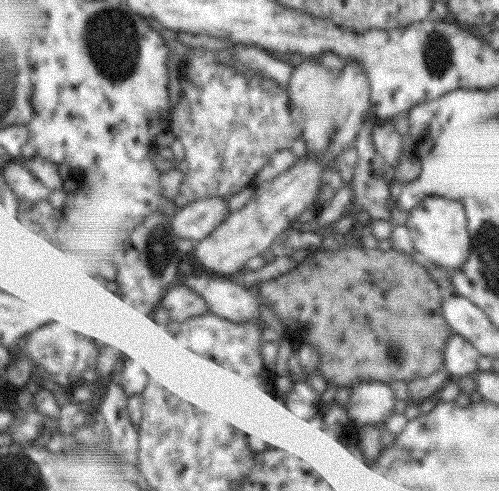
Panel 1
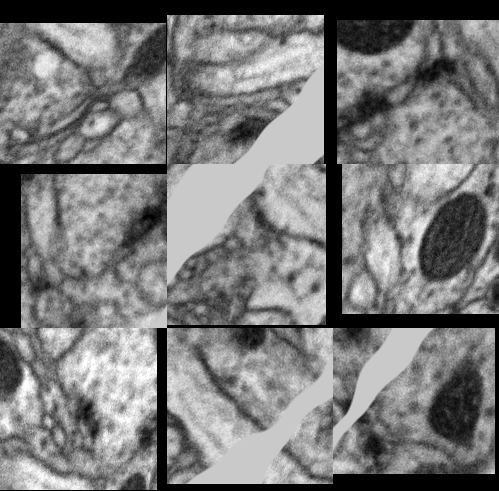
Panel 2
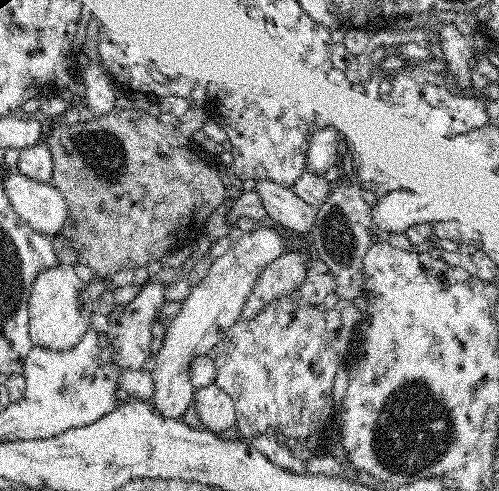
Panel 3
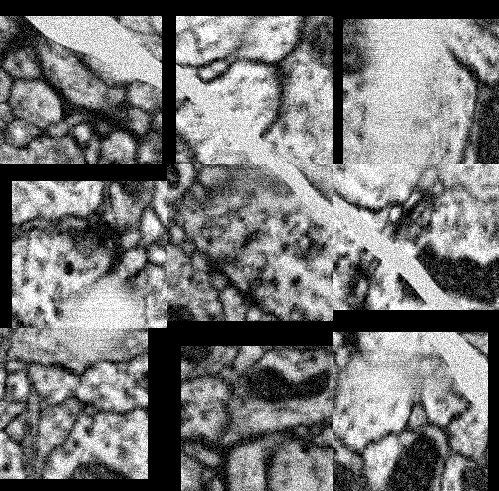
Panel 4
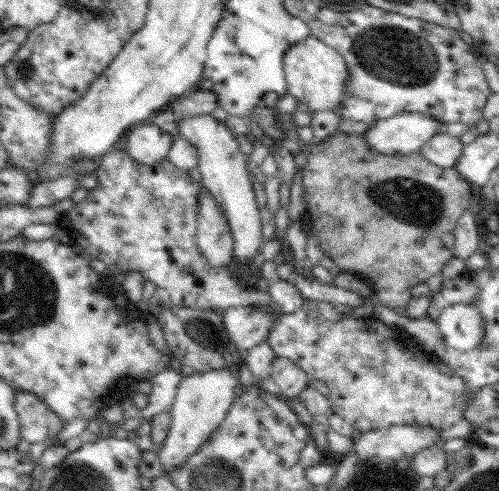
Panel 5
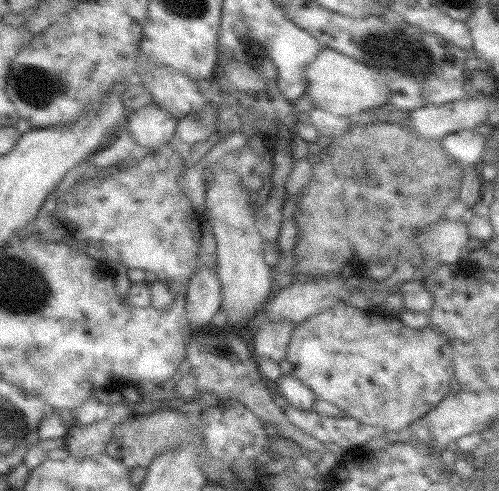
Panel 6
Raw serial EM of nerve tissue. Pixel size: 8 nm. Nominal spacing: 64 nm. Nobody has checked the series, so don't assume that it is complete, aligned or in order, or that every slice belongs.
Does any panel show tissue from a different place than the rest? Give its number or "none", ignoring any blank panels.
4

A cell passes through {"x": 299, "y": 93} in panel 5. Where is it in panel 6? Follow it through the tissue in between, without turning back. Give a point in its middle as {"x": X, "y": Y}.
{"x": 336, "y": 83}

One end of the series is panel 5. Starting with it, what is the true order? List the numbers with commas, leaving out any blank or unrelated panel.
5, 2, 3, 1, 6

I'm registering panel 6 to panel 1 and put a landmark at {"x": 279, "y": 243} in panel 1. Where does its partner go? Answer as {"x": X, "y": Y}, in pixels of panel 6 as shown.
{"x": 266, "y": 227}

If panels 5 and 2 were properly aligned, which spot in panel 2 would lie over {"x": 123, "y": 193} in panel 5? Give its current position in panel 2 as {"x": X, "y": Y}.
{"x": 465, "y": 128}

